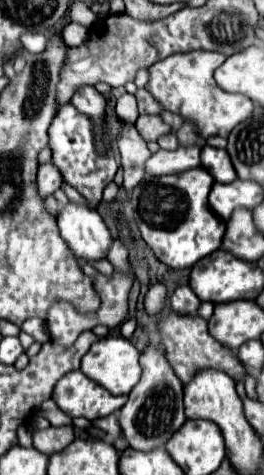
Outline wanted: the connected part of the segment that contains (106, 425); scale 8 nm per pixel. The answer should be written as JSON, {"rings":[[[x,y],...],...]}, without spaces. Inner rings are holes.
{"rings":[[[113,414],[107,416],[107,418],[95,420],[95,426],[99,426],[103,432],[107,432],[111,436],[111,440],[121,438],[121,428],[119,428],[119,422],[117,422],[117,418]]]}

